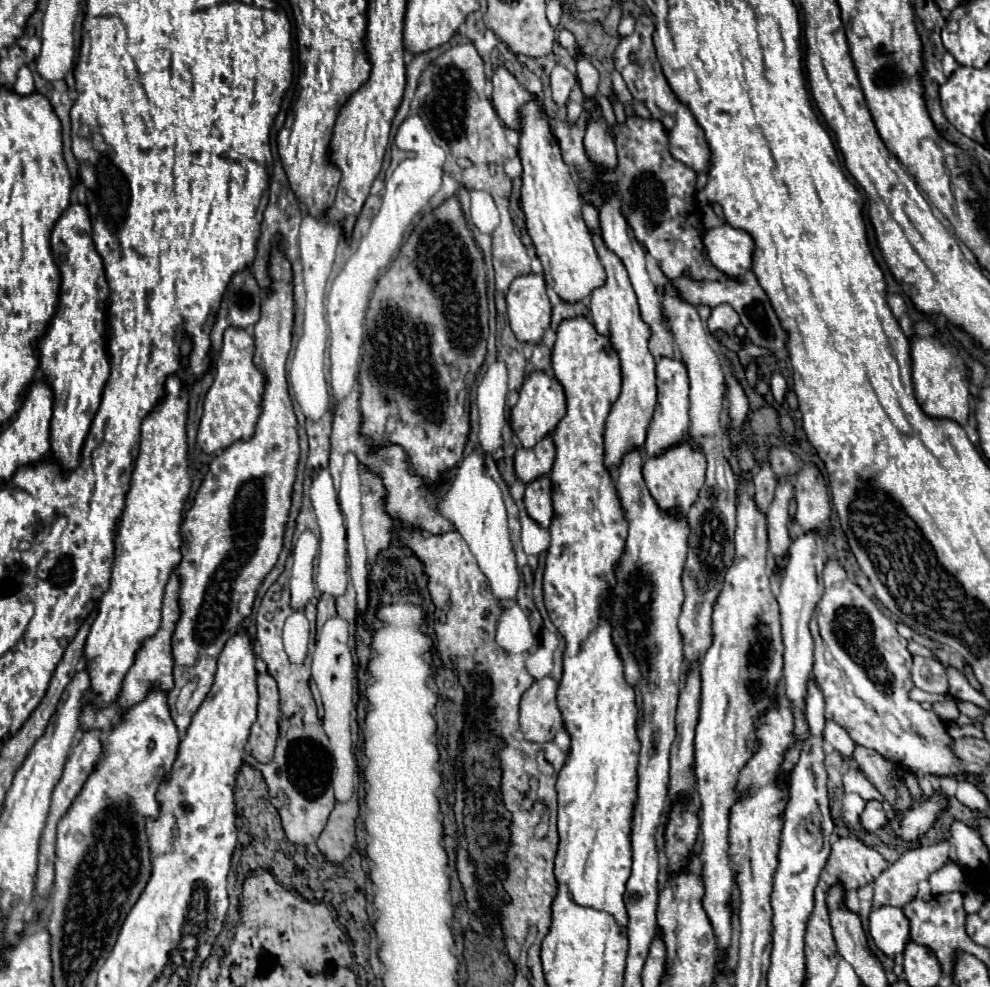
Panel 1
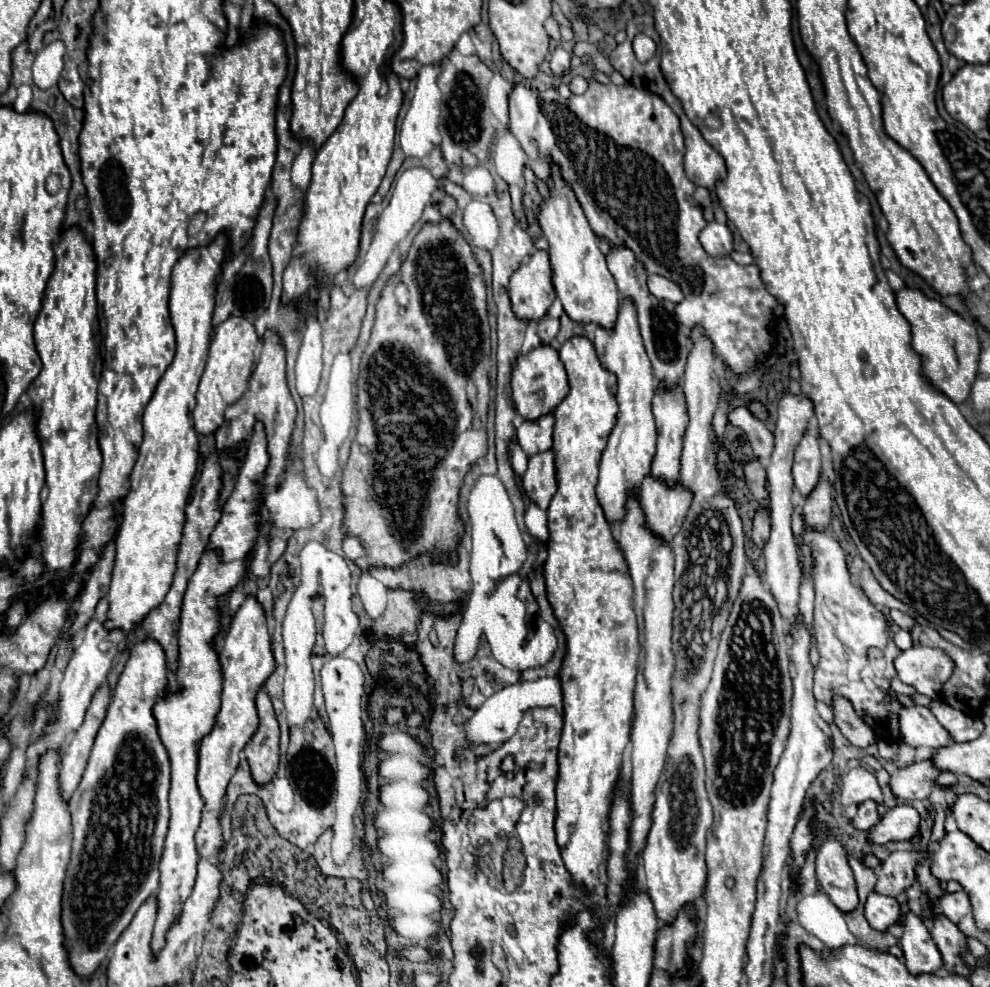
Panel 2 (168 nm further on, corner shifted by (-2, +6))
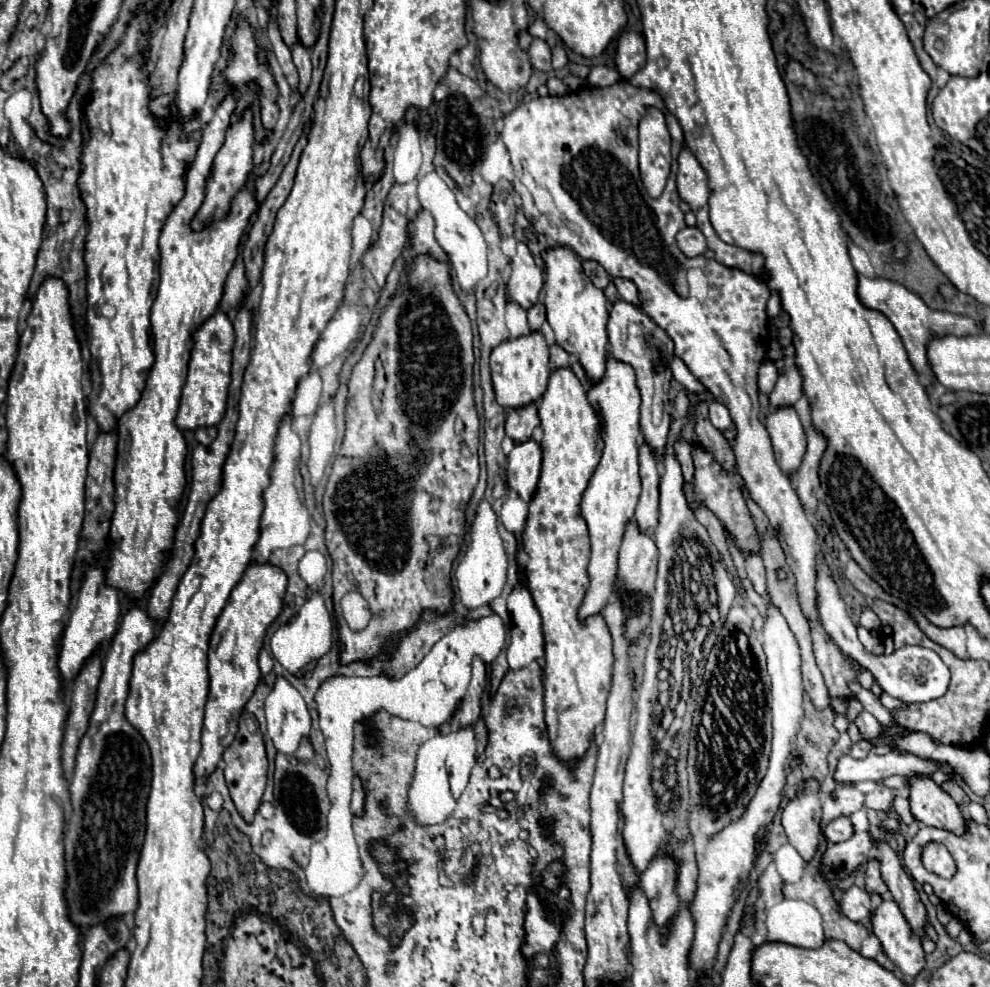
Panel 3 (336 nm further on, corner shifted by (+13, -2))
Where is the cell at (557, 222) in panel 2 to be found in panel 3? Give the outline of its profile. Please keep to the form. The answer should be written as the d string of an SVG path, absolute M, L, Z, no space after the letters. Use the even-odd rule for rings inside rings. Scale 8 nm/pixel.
M551 248L545 258L545 308L547 322L555 332L555 342L569 354L577 356L587 380L597 384L605 374L607 362L607 298L585 276L581 262L567 248Z

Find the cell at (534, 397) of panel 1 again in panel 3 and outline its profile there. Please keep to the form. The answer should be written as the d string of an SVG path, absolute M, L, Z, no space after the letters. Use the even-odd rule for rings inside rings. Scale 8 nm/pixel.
M539 330L527 336L505 340L491 352L491 376L495 396L497 402L505 408L519 408L529 402L537 402L547 388L549 374L549 346Z

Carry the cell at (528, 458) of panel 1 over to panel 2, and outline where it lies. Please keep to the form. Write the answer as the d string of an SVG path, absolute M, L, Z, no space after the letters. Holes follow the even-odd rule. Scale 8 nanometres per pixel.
M546 414L534 422L524 422L516 430L518 444L522 446L526 456L534 456L552 448L552 426L554 426L554 416Z

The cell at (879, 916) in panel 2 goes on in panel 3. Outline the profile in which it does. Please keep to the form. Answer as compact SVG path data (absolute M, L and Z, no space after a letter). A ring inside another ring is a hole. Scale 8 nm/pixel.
M851 886L843 892L841 898L841 914L853 922L861 922L871 914L871 900L869 894L857 886Z

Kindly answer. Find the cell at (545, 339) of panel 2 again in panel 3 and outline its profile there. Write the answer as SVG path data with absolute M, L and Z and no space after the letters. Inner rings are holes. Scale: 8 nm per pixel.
M543 302L533 304L527 310L527 314L529 314L529 326L531 326L531 330L539 330L541 324L545 322L545 306L543 306Z

